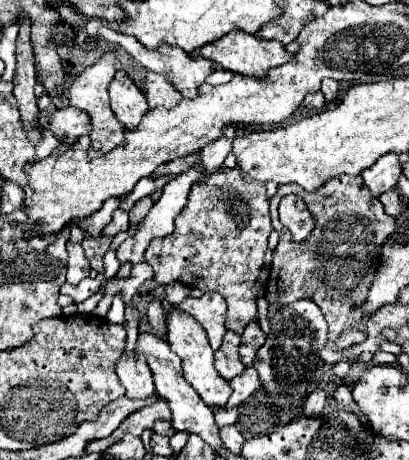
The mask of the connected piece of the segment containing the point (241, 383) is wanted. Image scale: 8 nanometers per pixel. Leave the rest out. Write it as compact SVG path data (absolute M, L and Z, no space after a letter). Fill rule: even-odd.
M253 365L245 367L243 375L233 378L229 384L232 386L233 392L227 402L227 405L223 408L217 406L213 407L212 411L214 413L236 408L238 405L243 403L249 395L253 395L255 391L259 391L259 389L261 389L261 381L259 381L259 375L257 375L257 371L255 371L255 367L253 367Z

